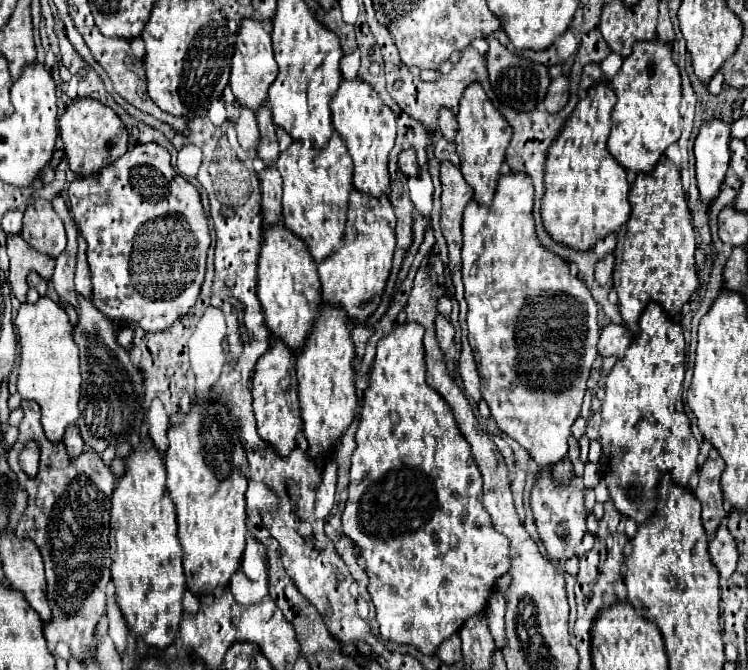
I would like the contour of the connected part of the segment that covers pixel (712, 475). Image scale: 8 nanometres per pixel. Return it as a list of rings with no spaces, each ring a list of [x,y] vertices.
[[[720,457],[708,459],[700,469],[700,483],[694,491],[694,495],[702,503],[702,523],[704,523],[708,537],[712,537],[716,533],[722,519],[726,517],[726,511],[722,507],[724,495],[720,489],[722,471],[724,471],[724,461]]]

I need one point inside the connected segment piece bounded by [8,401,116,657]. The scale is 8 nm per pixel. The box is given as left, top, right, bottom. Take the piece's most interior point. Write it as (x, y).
(68, 507)

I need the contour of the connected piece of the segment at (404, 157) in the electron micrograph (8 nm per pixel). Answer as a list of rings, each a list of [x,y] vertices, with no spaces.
[[[408,149],[408,151],[402,151],[400,157],[398,157],[398,167],[404,175],[408,177],[418,177],[418,161],[416,161],[416,153],[414,149]]]

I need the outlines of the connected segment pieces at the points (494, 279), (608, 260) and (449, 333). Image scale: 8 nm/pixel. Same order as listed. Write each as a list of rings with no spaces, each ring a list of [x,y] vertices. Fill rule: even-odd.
[[[522,173],[500,175],[492,205],[484,207],[474,199],[464,209],[462,219],[462,281],[468,303],[468,341],[478,361],[482,395],[488,397],[492,419],[500,431],[518,441],[542,467],[554,467],[568,453],[570,427],[580,417],[586,381],[598,357],[596,301],[582,281],[570,273],[562,257],[546,249],[534,227],[534,187]]]
[[[606,255],[596,265],[596,281],[600,285],[606,285],[610,281],[610,277],[612,277],[612,269],[614,269],[614,255]]]
[[[442,315],[436,317],[436,339],[438,339],[438,345],[440,345],[442,353],[448,351],[448,347],[452,345],[452,339],[454,339],[454,327]]]

